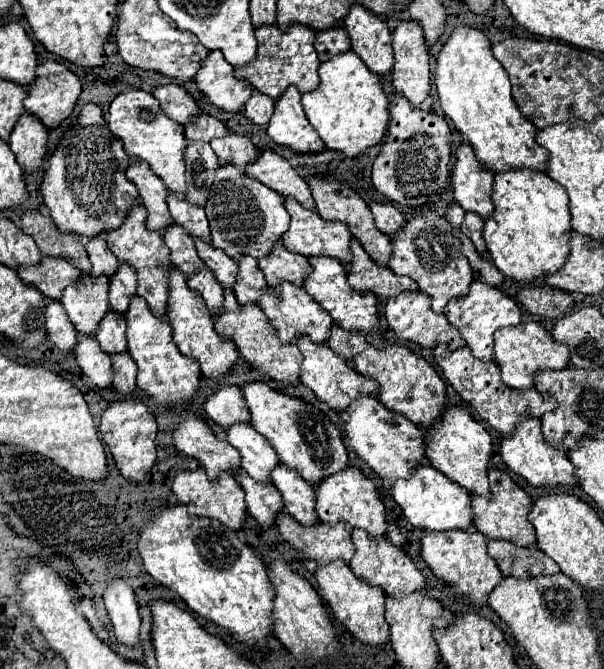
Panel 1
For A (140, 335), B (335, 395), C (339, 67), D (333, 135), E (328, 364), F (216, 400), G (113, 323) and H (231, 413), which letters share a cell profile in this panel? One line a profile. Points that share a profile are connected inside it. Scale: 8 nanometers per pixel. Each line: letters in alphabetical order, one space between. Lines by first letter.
A
B E
C D
F H
G

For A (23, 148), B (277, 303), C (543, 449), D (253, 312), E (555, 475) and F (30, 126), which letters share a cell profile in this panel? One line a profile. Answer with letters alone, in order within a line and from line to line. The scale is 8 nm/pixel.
A F
B
C E
D

